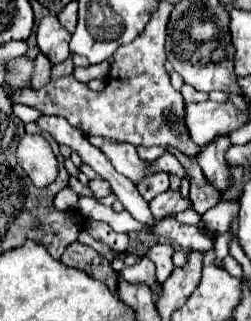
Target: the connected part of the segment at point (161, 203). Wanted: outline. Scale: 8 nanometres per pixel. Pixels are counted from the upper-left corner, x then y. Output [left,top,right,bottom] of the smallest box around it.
[149,190,191,220]

